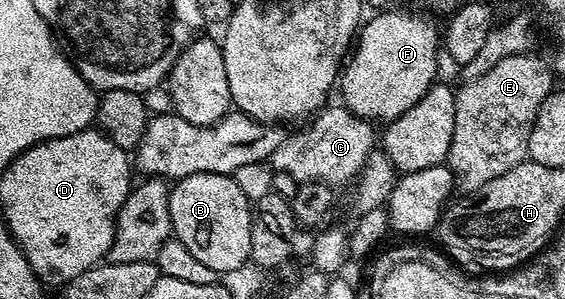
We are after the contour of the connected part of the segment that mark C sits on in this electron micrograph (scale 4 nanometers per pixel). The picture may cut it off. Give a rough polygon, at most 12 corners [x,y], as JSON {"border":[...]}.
{"border":[[330,105],[271,155],[294,183],[352,183],[375,150],[366,119]]}

